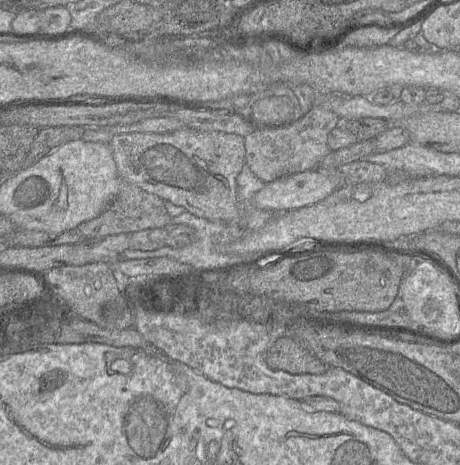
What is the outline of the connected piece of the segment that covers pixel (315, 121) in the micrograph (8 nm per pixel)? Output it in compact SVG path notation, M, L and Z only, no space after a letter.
M313 105L311 109L296 123L281 128L260 128L244 137L245 159L253 173L265 184L285 176L314 170L332 150L328 147L329 133L340 125L340 118L331 110Z

